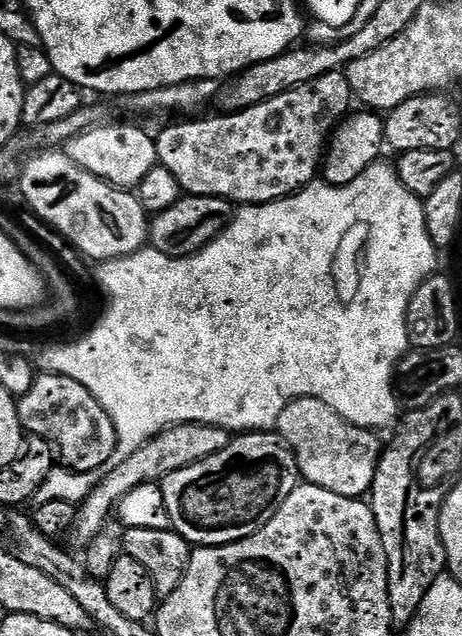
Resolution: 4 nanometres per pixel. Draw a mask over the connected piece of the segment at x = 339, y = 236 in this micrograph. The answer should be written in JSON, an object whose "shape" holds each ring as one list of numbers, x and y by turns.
{"shape":[[377,160,362,172,362,176,358,176,358,180,350,180,350,184,345,186,330,186,323,180,316,180,290,198,263,202,260,206,241,205,233,213,226,229,197,254,168,258,162,252,145,248,125,258,99,263,95,267,96,282,108,297,104,315,77,342,46,347,40,355,35,355,34,365,40,374,61,374,70,376,70,380,78,380,78,384,82,384,82,388,90,391,94,400,106,408,116,429,113,463,126,460,126,456,136,452,168,426,181,426,184,422,220,426,229,432,263,431,264,410,279,411,291,404,293,398,317,398,350,424,380,432,383,426,391,427,398,418,394,375,400,359,410,349,406,312,414,292,418,292,420,285,437,273,436,254,438,247,430,240,430,232,426,232,423,201,411,194,406,184,402,184,395,165,388,163,387,166,384,160]]}

